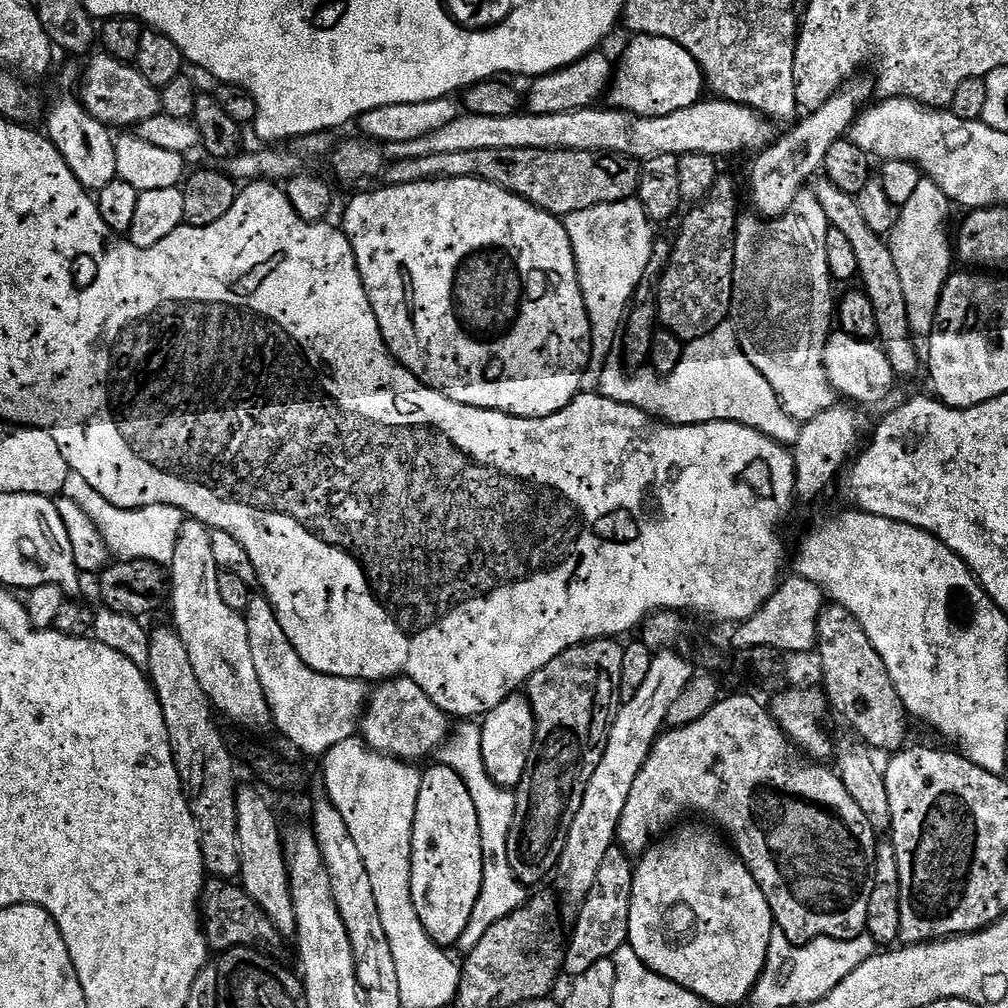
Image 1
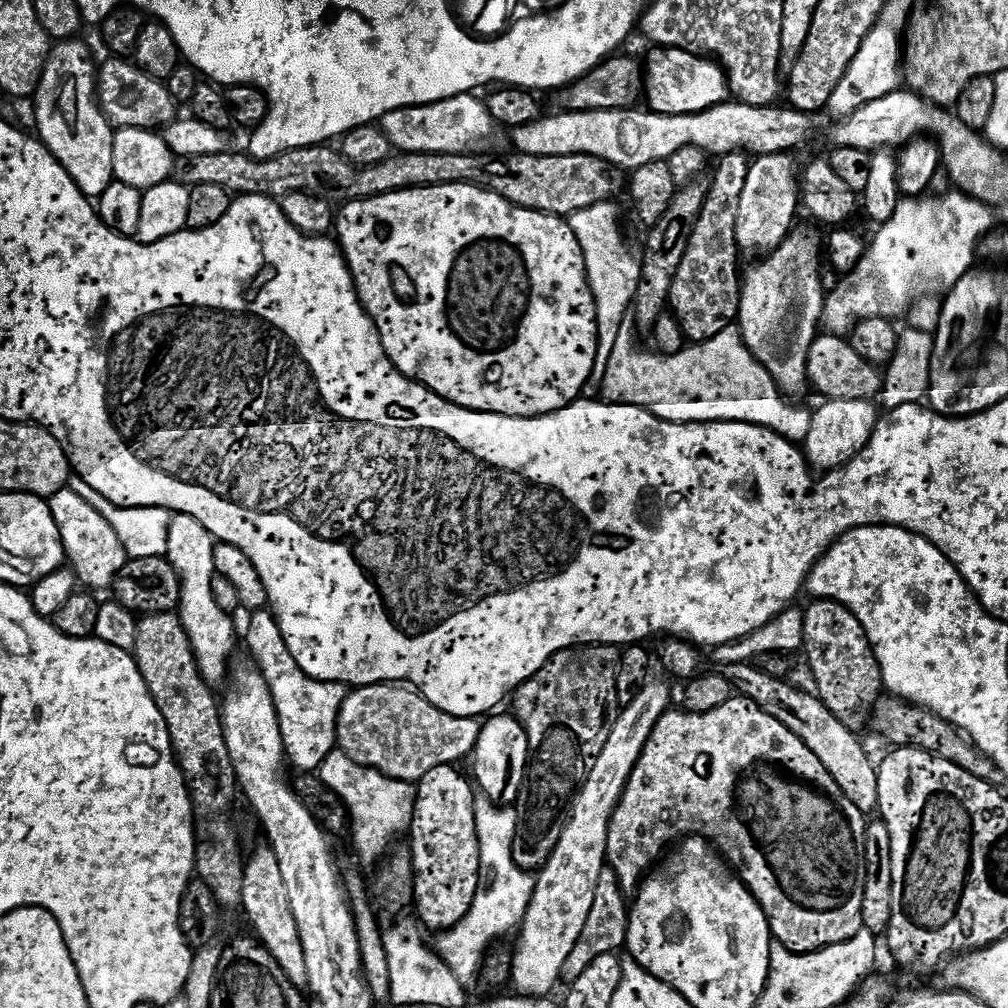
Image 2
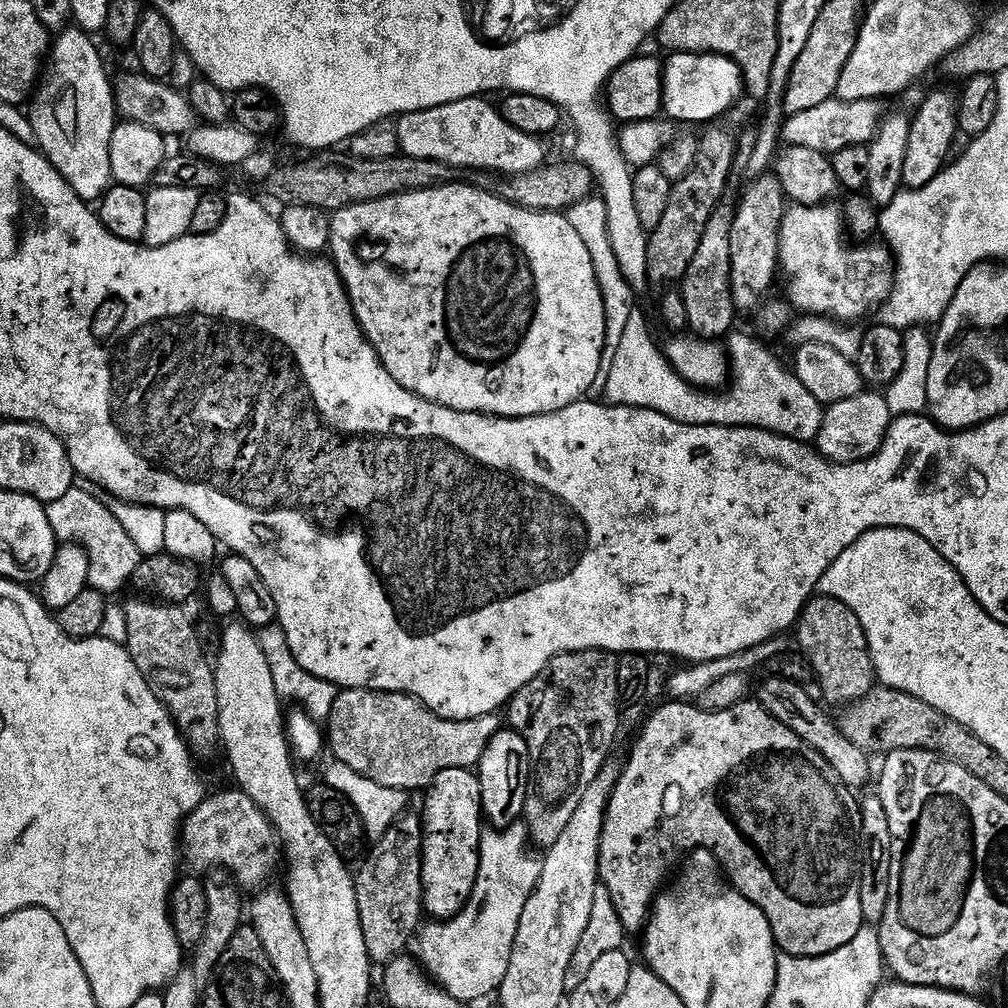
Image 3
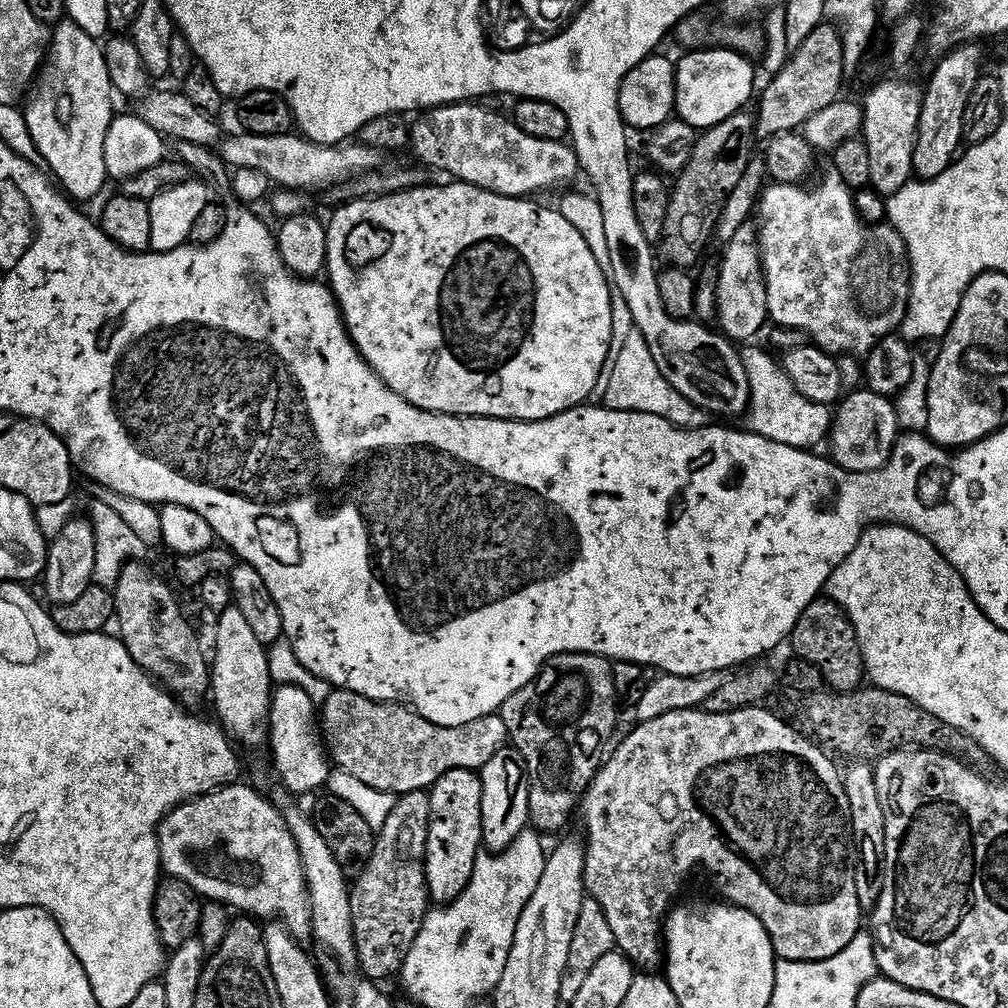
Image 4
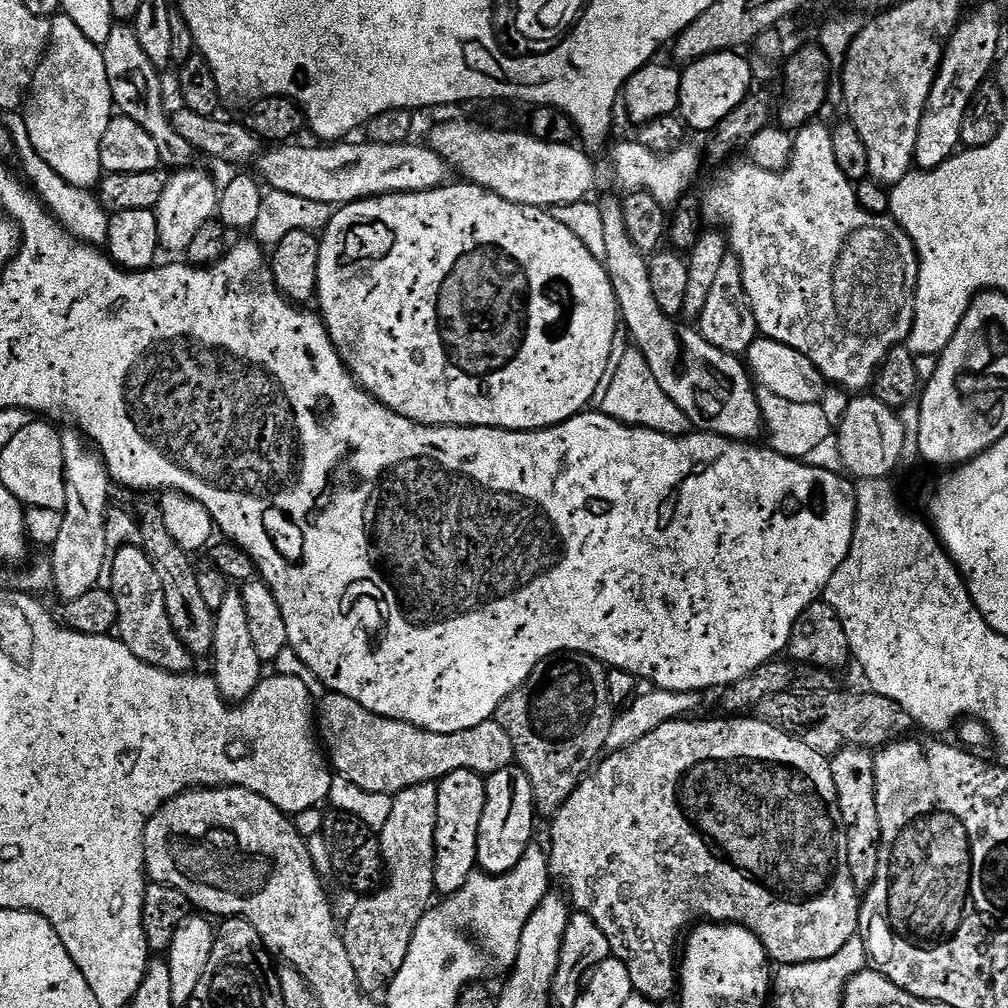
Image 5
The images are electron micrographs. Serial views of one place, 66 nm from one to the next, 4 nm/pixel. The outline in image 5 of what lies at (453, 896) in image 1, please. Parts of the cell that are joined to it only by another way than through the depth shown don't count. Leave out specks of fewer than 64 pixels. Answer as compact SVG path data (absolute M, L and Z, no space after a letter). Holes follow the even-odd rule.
M454 770L439 781L434 882L437 893L445 897L462 890L472 873L477 871L478 822L482 822L485 783L485 777L481 773L470 770Z

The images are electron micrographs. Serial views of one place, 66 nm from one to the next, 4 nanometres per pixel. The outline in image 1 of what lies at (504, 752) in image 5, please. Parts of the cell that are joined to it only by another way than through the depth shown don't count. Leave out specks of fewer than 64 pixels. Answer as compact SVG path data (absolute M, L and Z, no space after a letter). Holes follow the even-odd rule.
M393 678L381 683L380 688L371 693L358 724L358 732L365 745L383 756L393 756L395 760L420 762L427 756L435 757L444 747L450 735L450 717L441 710L412 680Z

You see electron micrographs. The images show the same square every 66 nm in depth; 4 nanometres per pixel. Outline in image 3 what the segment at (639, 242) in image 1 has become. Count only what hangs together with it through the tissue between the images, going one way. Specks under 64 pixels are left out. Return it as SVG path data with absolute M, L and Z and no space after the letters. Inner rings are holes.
M599 198L579 200L576 205L567 209L566 215L570 226L574 226L574 230L578 230L578 234L582 238L582 242L586 242L586 250L590 250L590 258L594 262L596 281L600 283L600 294L604 299L604 314L608 319L604 335L604 353L602 354L602 365L607 366L614 358L614 354L617 353L621 333L625 332L633 323L632 296L634 296L634 290L626 282L626 278L618 266L618 258L614 258L614 250L610 246L610 238L608 237L604 201Z

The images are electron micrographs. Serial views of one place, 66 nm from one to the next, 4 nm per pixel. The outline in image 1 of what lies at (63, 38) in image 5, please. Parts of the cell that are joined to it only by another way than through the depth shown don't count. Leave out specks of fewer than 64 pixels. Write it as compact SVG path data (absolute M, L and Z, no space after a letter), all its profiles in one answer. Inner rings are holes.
M75 95L64 96L52 108L48 116L46 135L52 145L62 154L66 166L78 178L78 182L89 190L105 188L116 174L116 140L108 125L98 122Z

